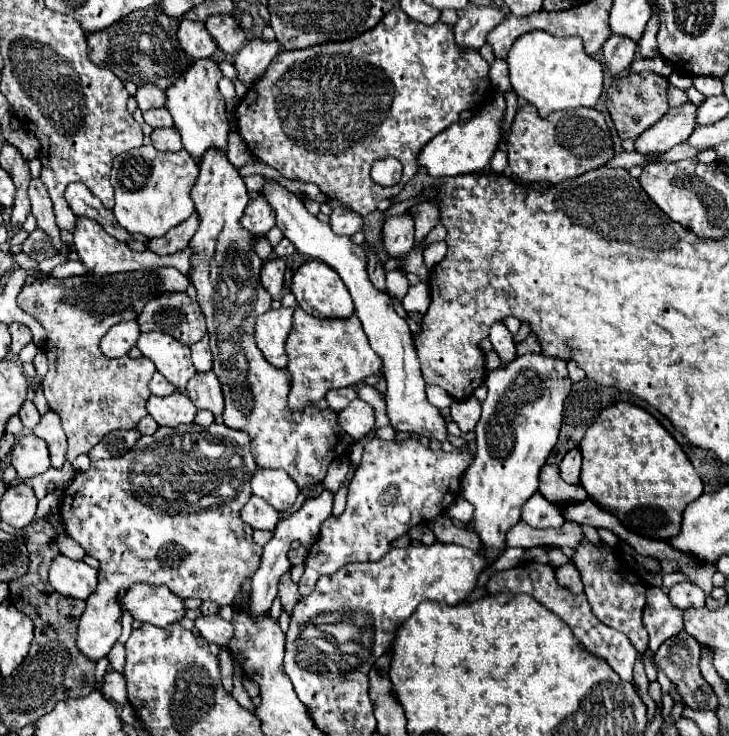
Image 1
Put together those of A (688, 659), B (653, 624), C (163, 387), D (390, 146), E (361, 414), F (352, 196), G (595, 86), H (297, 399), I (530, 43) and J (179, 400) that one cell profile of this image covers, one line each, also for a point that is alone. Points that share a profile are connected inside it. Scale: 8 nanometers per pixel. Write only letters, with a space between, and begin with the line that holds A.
A
B
C
D F
E
G I
H
J

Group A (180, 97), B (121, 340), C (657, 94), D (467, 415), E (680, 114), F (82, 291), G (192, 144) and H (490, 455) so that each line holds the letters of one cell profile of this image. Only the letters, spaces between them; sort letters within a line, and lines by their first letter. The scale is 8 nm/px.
A G
B
C
D
E
F
H

